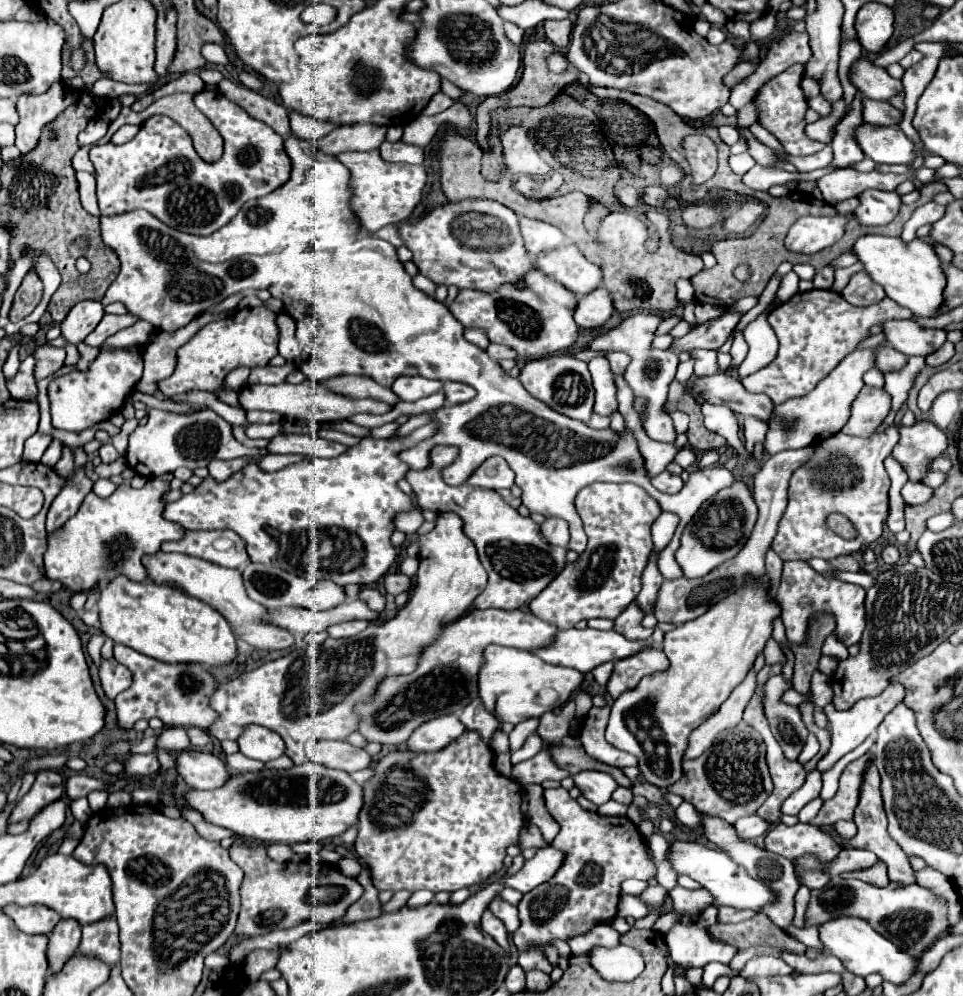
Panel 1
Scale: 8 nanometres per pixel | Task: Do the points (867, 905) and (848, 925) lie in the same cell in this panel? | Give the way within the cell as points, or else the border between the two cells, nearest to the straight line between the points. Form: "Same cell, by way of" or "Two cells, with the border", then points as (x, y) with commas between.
Two cells, with the border (818, 927), (822, 923), (839, 916), (863, 917), (881, 936), (893, 942), (899, 950), (915, 956)

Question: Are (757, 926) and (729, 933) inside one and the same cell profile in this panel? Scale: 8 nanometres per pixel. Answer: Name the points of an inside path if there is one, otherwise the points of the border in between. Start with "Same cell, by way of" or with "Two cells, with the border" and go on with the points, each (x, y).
Same cell, by way of (743, 928)

